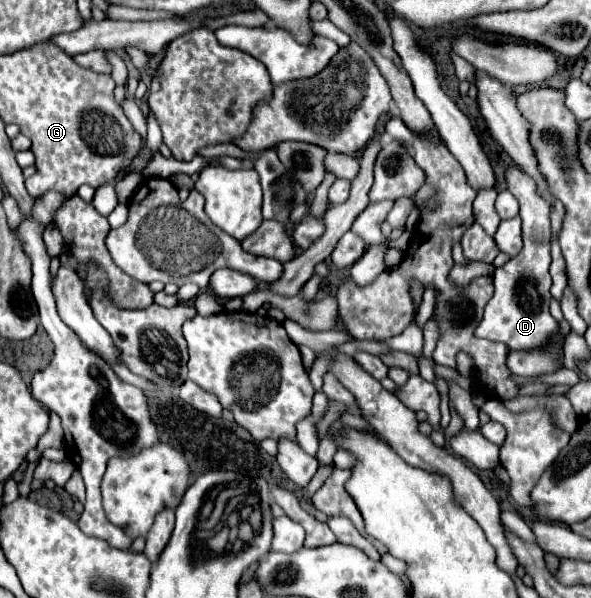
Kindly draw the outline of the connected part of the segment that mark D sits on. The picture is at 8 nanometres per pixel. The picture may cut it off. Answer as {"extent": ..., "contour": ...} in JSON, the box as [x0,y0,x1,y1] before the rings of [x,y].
{"extent":[476,167,558,349],"contour":[[[506,167],[506,183],[508,191],[520,203],[520,219],[522,219],[522,237],[524,249],[512,257],[508,263],[494,271],[494,297],[484,309],[484,317],[476,329],[476,337],[484,337],[490,341],[502,341],[510,349],[534,349],[542,347],[550,335],[558,333],[558,323],[548,311],[550,303],[550,203],[538,195],[538,185],[530,175],[526,175],[520,167]]]}

